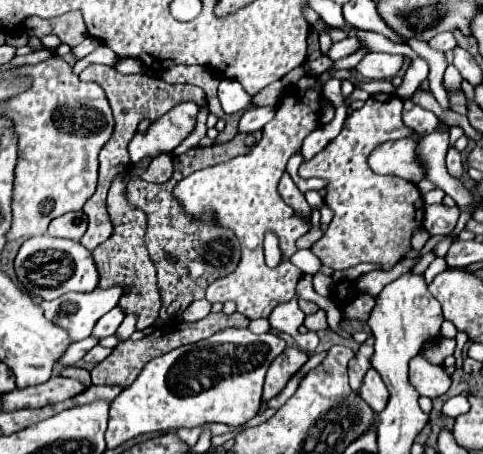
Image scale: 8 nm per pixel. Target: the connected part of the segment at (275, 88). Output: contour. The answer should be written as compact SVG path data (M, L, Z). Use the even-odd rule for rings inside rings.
M274 81L268 87L264 87L258 95L252 97L254 107L264 107L264 105L278 105L282 99L282 81Z

